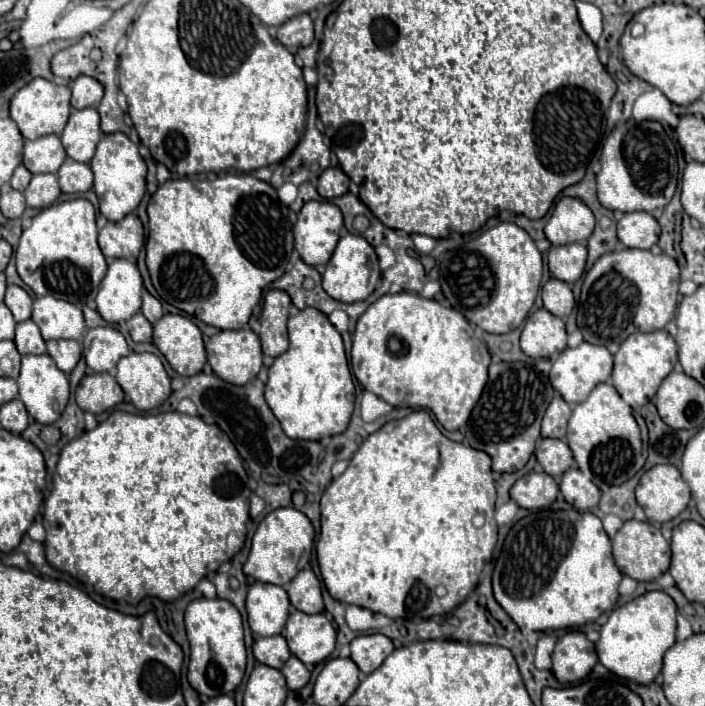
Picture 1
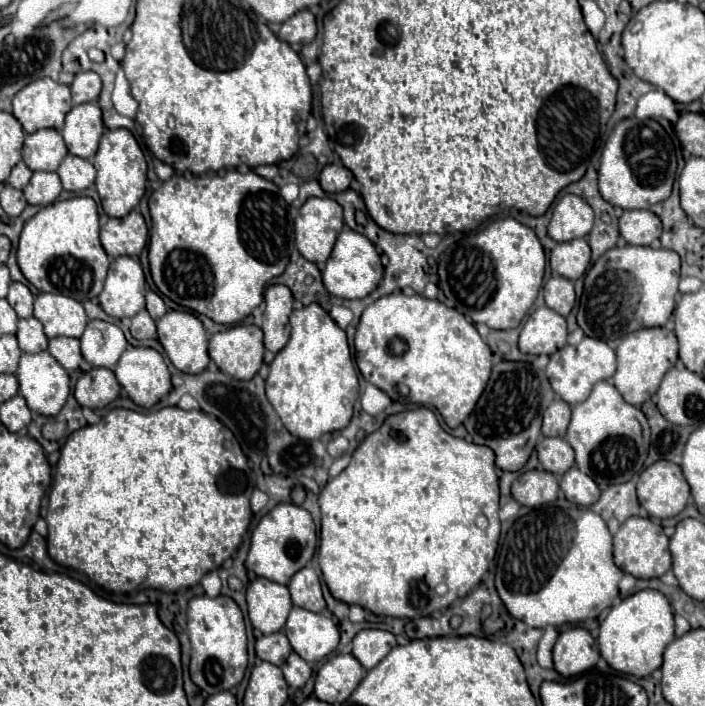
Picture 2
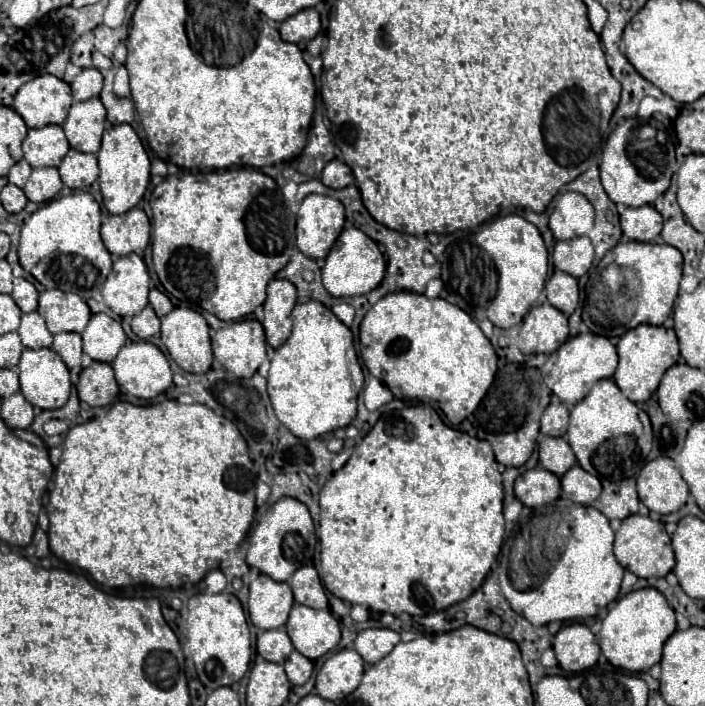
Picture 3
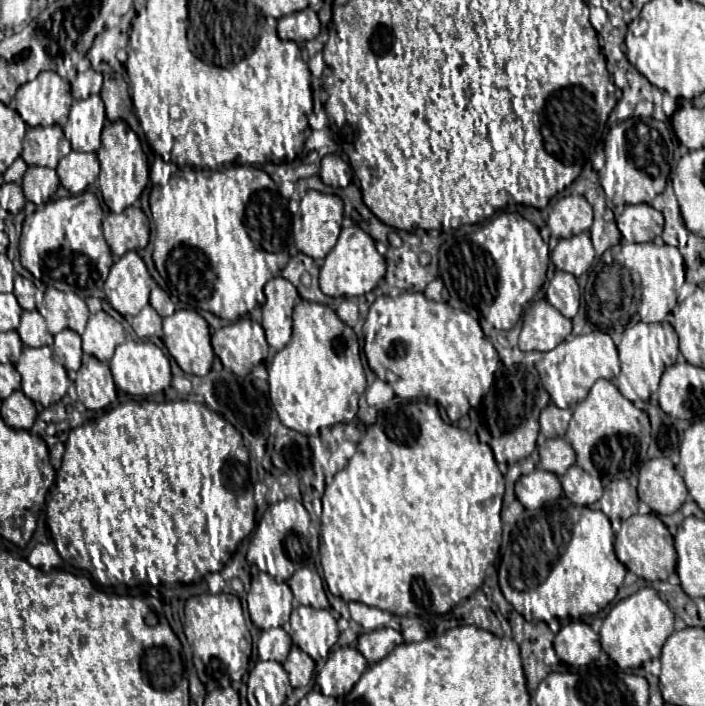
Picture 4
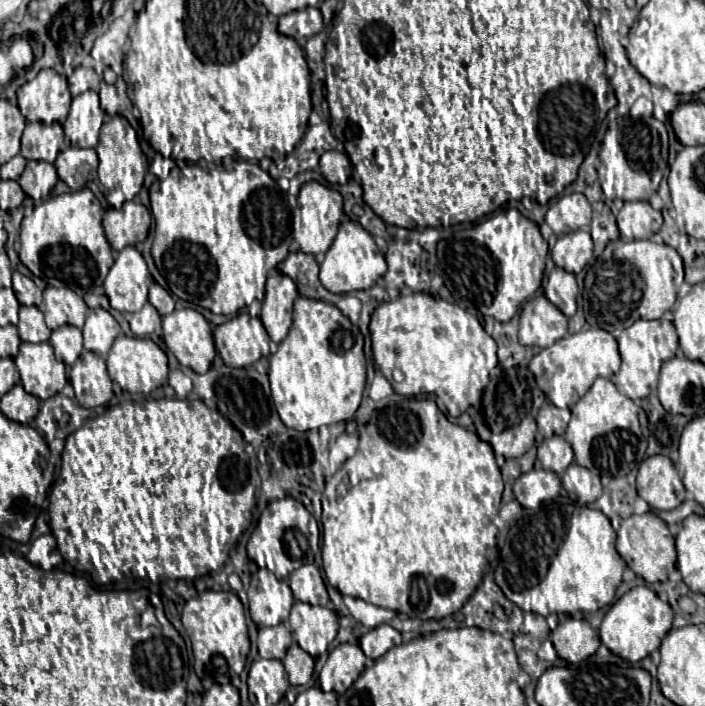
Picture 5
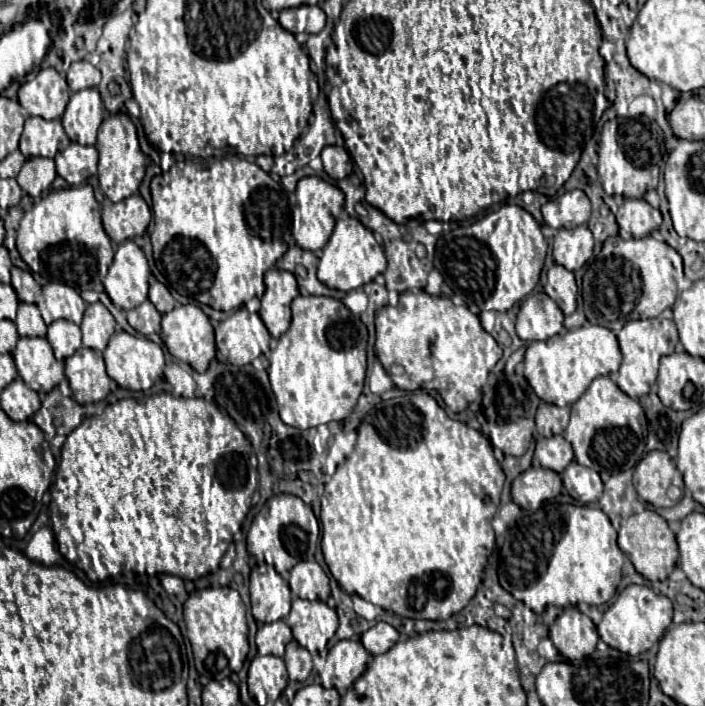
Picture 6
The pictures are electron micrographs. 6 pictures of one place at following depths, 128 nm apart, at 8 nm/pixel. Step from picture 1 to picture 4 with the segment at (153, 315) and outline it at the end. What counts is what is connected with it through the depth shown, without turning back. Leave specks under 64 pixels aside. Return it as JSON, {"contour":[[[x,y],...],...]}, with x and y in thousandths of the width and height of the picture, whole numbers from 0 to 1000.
{"contour":[[[221,405],[221,408],[216,411],[216,416],[213,416],[213,431],[218,433],[221,442],[227,442],[230,450],[247,445],[247,431],[244,431],[241,419],[238,419],[230,408],[224,408],[224,405]]]}

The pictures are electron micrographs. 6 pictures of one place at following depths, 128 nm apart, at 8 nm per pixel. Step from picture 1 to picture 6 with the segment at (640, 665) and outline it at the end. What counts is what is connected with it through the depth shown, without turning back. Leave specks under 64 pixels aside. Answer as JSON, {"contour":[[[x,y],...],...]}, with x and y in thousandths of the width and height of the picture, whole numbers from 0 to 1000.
{"contour":[[[896,827],[857,867],[857,875],[848,884],[848,898],[862,915],[868,915],[891,929],[905,929],[936,909],[936,904],[945,895],[945,890],[950,887],[950,881],[953,881],[953,853],[945,844],[933,844],[919,830]]]}

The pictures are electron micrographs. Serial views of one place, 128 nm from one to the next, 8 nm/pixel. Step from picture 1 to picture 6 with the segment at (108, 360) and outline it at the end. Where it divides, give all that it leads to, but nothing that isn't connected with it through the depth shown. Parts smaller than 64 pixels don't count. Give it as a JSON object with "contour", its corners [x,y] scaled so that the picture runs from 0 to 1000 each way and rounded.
{"contour":[[[136,428],[122,436],[113,465],[116,465],[116,487],[122,493],[145,499],[153,490],[156,476],[165,470],[165,453],[145,428]]]}

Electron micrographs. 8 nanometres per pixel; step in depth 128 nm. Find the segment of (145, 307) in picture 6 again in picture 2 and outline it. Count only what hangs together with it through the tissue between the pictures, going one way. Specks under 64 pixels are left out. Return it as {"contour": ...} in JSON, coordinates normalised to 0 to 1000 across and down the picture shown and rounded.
{"contour":[[[199,439],[199,442],[187,450],[184,473],[187,473],[193,482],[221,479],[221,459],[218,459],[218,453],[210,448],[207,439]]]}

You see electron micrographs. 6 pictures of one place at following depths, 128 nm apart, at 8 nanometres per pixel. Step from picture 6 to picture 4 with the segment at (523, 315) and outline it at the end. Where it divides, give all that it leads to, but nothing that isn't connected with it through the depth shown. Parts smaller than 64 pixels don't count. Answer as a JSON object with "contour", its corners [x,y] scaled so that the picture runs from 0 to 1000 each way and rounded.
{"contour":[[[774,425],[757,428],[740,448],[738,496],[780,499],[811,473],[811,453],[789,442]]]}

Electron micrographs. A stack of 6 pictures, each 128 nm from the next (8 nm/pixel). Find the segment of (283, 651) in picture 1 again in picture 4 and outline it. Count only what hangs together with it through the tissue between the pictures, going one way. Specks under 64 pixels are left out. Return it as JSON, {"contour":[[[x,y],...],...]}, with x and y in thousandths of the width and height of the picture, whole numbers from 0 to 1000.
{"contour":[[[383,890],[369,895],[369,907],[366,907],[369,935],[403,938],[411,924],[411,915],[414,915],[414,907],[400,890]]]}

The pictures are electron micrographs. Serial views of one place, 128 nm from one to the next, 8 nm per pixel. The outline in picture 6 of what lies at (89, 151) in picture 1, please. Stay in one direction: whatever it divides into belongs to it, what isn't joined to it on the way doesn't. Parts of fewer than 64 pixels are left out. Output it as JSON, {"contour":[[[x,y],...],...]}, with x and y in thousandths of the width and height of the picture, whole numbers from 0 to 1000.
{"contour":[[[136,125],[105,130],[88,164],[88,178],[99,198],[111,204],[136,204],[139,181],[148,170],[148,147]]]}

